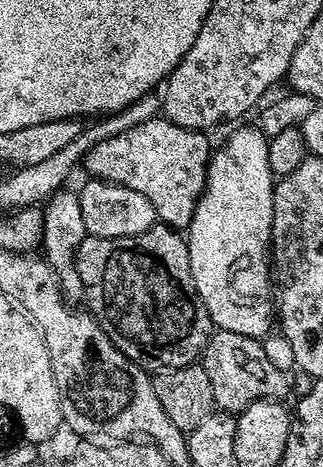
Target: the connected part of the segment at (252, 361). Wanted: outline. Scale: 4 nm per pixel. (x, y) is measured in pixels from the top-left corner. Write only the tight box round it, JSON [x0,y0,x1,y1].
[201,331,287,414]

